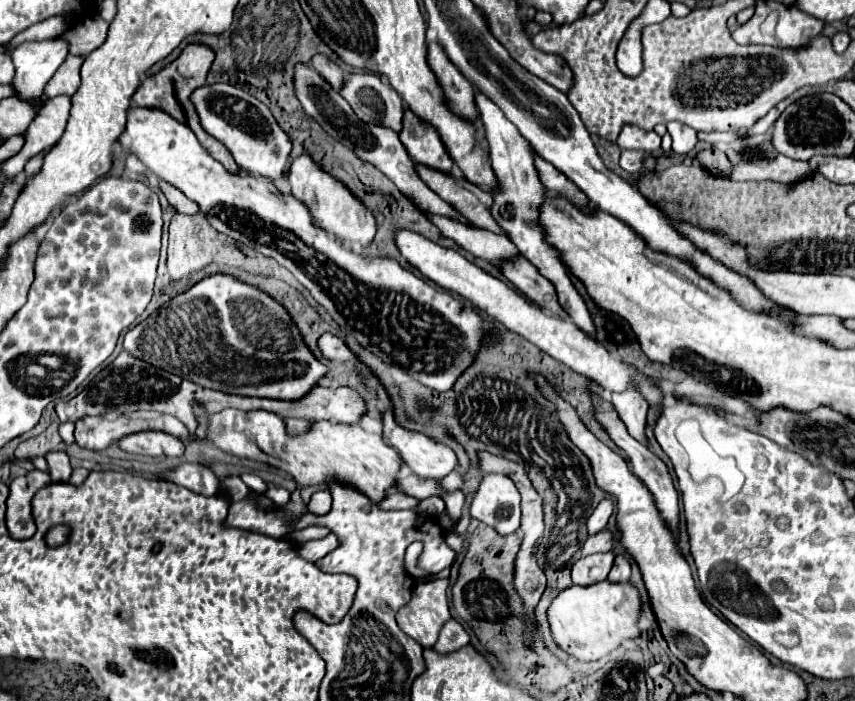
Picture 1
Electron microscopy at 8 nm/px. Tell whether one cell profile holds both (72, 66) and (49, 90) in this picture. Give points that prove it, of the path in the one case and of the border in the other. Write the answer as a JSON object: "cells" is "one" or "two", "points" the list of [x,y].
{"cells":"one","points":[[59,78]]}

